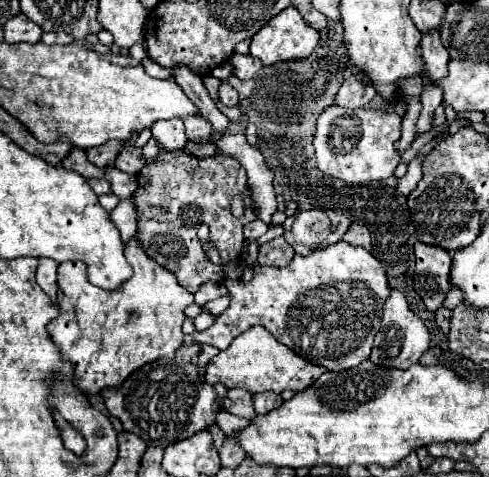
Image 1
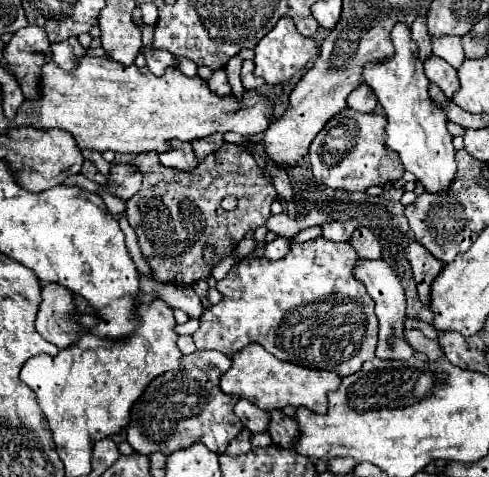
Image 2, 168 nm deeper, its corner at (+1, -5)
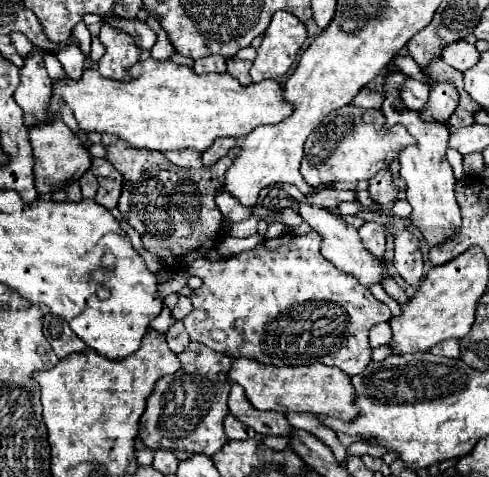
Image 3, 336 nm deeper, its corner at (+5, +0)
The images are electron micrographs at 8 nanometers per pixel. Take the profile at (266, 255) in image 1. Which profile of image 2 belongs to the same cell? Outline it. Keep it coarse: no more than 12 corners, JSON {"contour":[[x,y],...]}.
{"contour":[[276,238],[264,248],[264,258],[282,258],[290,240]]}

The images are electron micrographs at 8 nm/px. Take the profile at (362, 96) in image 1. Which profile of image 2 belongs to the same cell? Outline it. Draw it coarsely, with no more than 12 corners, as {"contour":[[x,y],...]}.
{"contour":[[358,86],[348,96],[348,108],[372,112],[376,96],[370,86]]}

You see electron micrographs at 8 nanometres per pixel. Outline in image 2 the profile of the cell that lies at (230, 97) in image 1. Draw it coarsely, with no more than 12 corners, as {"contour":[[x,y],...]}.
{"contour":[[214,70],[208,86],[218,96],[232,92],[226,70]]}

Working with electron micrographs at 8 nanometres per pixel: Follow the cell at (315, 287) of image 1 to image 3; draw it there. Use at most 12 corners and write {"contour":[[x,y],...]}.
{"contour":[[286,233],[222,261],[182,319],[264,365],[360,373],[390,309]]}

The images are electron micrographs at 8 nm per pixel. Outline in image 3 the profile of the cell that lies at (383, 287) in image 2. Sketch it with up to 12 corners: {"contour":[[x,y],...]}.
{"contour":[[316,205],[298,213],[322,235],[322,255],[370,287],[384,263],[364,249],[358,231]]}

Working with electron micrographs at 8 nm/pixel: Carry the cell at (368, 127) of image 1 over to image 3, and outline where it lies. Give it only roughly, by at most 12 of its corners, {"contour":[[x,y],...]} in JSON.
{"contour":[[344,105],[304,145],[302,177],[368,181],[412,143],[380,109]]}

